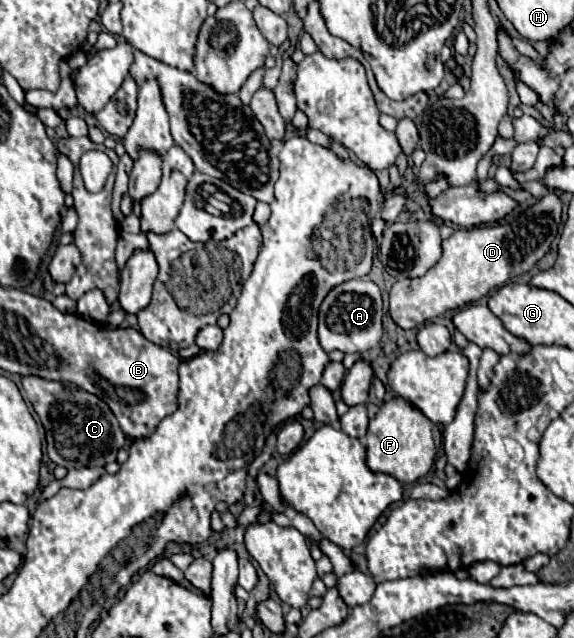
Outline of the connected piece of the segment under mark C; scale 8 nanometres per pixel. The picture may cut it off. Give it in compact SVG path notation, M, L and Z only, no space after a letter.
M24 376L22 386L46 430L46 450L54 464L72 470L114 462L116 452L126 444L126 434L108 404L74 384L42 380L40 376Z

